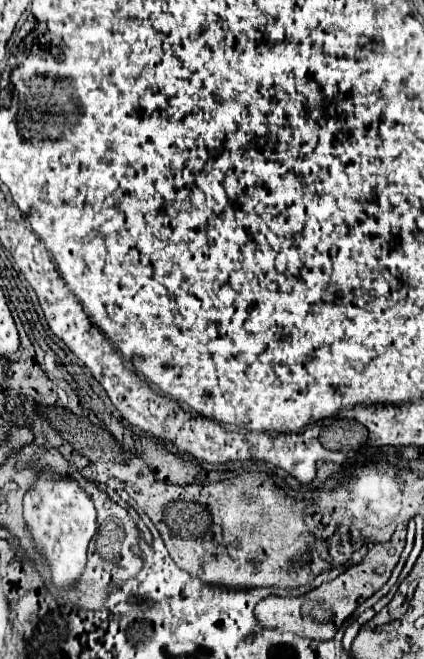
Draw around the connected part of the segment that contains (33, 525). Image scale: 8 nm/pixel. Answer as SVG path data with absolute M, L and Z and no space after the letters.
M46 471L38 475L38 481L24 497L24 521L32 535L34 547L46 559L52 575L52 585L58 589L74 589L86 569L88 543L96 531L96 509L90 497L72 479L54 477Z

